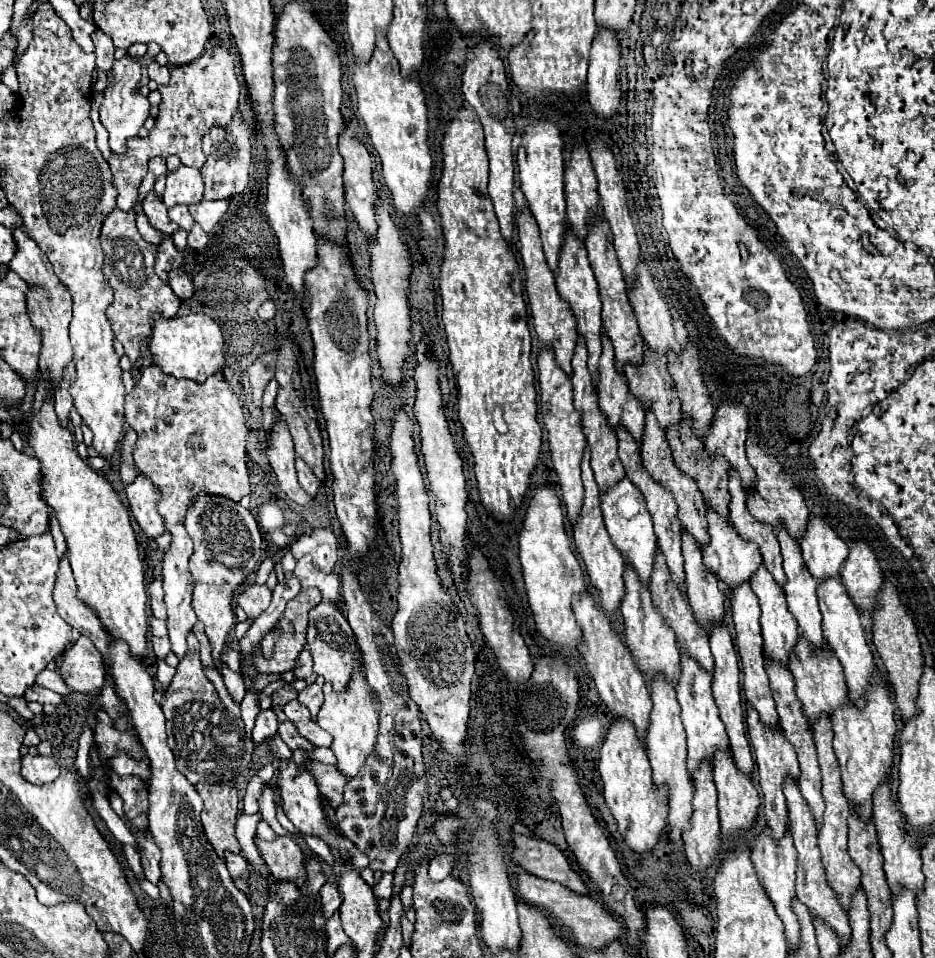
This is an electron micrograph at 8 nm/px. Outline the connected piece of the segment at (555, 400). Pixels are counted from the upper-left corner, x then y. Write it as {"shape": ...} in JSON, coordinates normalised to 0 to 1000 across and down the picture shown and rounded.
{"shape":[[[586,362],[578,366],[575,373],[575,400],[578,400],[578,427],[580,427],[580,439],[586,450],[586,462],[588,462],[588,475],[593,490],[597,494],[597,506],[599,515],[607,533],[610,548],[616,548],[616,542],[620,538],[622,521],[625,521],[625,508],[620,500],[620,481],[627,469],[627,458],[622,454],[620,446],[620,433],[616,433],[616,427],[612,425],[612,400],[599,383],[595,383],[595,377],[590,375],[590,368]]]}

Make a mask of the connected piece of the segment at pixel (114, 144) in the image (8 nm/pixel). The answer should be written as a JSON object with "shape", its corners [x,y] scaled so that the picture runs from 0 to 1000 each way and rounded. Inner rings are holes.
{"shape":[[[135,57],[128,64],[122,64],[120,68],[122,74],[122,89],[116,91],[116,95],[111,95],[111,105],[107,112],[107,126],[113,133],[113,137],[118,139],[118,156],[120,160],[135,160],[137,158],[137,145],[145,143],[148,137],[154,133],[154,126],[160,120],[160,108],[156,101],[152,101],[148,97],[148,85],[150,85],[150,66]]]}

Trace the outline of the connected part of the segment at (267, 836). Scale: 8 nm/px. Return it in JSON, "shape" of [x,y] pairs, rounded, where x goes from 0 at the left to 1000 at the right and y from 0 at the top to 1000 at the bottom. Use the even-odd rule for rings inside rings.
{"shape":[[[278,855],[276,863],[274,863],[274,874],[276,876],[282,876],[282,878],[293,878],[295,876],[295,870],[291,867],[291,863],[282,855]]]}

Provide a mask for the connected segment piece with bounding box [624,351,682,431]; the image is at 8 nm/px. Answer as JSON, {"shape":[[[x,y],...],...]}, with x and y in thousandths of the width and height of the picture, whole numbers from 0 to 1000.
{"shape":[[[695,366],[689,368],[684,383],[670,383],[670,396],[676,412],[687,419],[689,429],[697,429],[708,450],[723,446],[729,437],[727,419],[712,385],[712,375],[704,375]]]}

